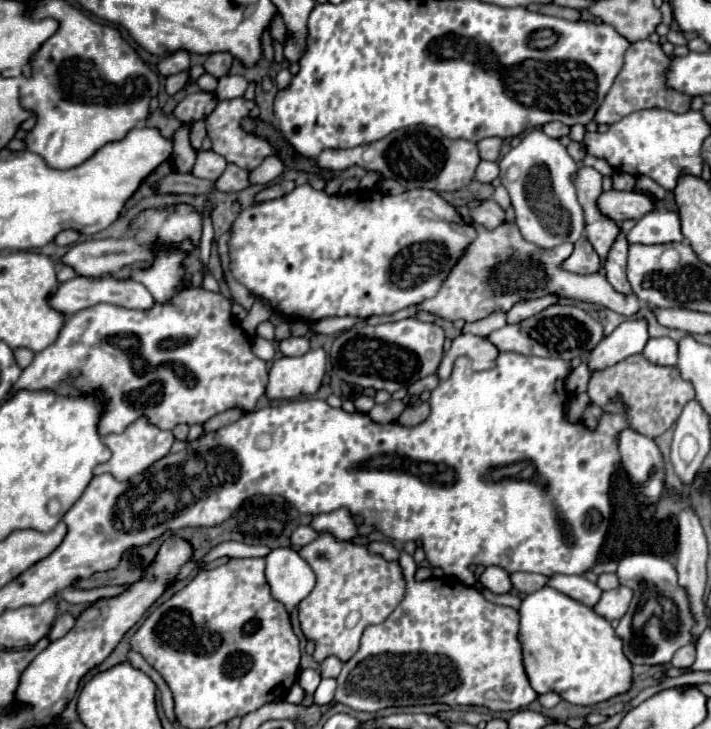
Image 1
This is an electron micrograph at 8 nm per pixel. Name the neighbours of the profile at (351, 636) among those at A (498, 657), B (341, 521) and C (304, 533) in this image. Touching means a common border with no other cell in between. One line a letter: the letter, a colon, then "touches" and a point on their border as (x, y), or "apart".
A: touches (382, 621)
B: touches (334, 536)
C: touches (309, 543)

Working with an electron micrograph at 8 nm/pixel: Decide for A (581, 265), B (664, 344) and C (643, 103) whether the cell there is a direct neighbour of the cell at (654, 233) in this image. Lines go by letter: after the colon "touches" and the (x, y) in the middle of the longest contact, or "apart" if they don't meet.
A: apart
B: apart
C: apart

